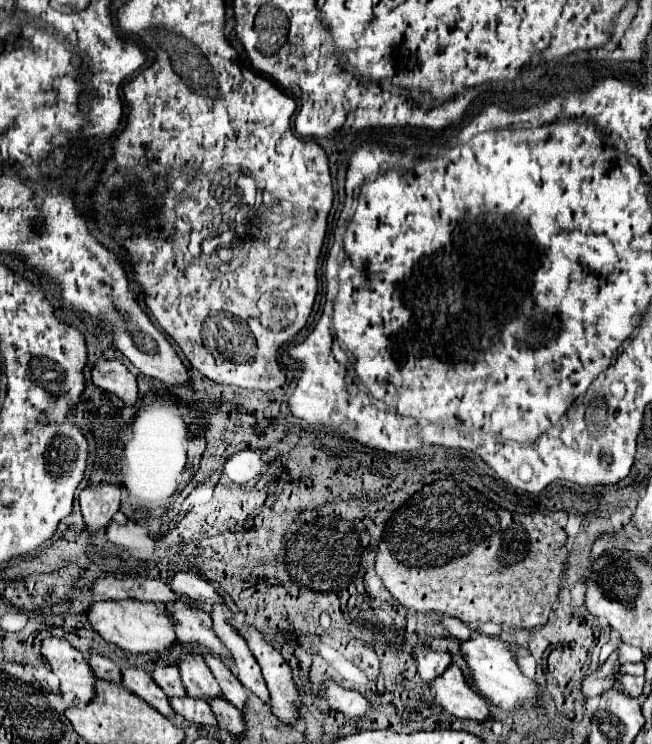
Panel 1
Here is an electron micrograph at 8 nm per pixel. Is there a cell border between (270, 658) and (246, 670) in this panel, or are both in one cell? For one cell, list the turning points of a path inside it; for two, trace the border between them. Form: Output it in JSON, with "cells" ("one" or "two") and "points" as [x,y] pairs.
{"cells":"two","points":[[244,641],[247,642],[248,650],[251,650],[256,662],[261,666],[262,674],[269,690]]}

